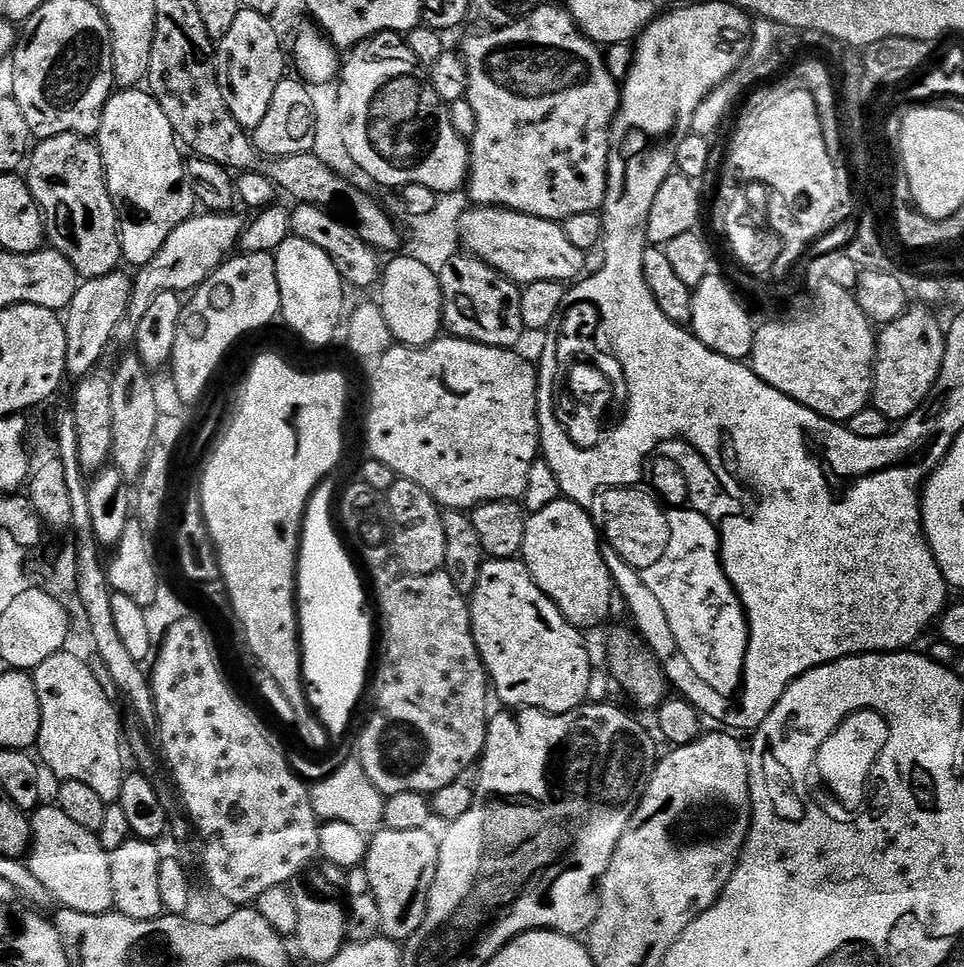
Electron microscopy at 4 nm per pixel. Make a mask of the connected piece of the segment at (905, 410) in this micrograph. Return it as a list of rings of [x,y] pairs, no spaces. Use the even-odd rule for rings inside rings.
[[[924,306],[909,307],[894,322],[883,325],[879,329],[876,341],[876,363],[872,374],[871,407],[878,409],[890,422],[903,422],[910,414],[914,414],[924,405],[924,401],[932,394],[938,374],[944,361],[944,342],[946,328],[936,321],[935,311]]]

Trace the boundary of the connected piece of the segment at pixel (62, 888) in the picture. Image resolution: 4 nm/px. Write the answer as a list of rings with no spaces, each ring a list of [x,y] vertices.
[[[41,806],[31,813],[32,842],[26,853],[28,869],[50,890],[53,901],[60,908],[69,908],[82,914],[101,916],[114,909],[114,885],[110,883],[110,854],[102,846],[99,835],[86,826],[78,826],[69,816],[62,814],[62,810],[55,806]]]

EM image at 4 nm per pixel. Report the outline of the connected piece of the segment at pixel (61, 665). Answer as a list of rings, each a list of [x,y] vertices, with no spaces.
[[[65,650],[54,654],[50,658],[46,658],[46,662],[42,662],[31,673],[34,686],[38,692],[38,702],[41,703],[41,730],[38,731],[38,738],[35,744],[35,751],[38,753],[38,760],[45,769],[48,768],[57,776],[57,781],[73,780],[74,782],[86,782],[86,786],[90,786],[90,790],[94,790],[94,794],[98,794],[98,798],[102,798],[104,804],[110,805],[119,801],[122,794],[122,782],[126,775],[126,767],[124,768],[124,756],[126,760],[126,748],[122,743],[122,728],[120,732],[120,716],[116,713],[116,708],[112,705],[112,700],[108,697],[106,689],[100,685],[100,680],[96,677],[96,672],[83,660],[80,656],[75,656],[71,650]]]

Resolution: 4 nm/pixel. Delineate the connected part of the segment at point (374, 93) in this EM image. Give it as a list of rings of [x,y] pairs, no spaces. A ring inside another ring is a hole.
[[[367,43],[357,44],[355,48],[347,53],[346,59],[343,61],[338,77],[338,85],[340,84],[340,93],[336,96],[336,116],[340,119],[340,136],[344,139],[344,148],[348,151],[348,156],[373,180],[376,184],[385,184],[388,188],[399,190],[410,186],[426,186],[430,190],[434,190],[438,194],[444,192],[456,192],[465,187],[468,170],[470,167],[470,148],[466,143],[465,137],[460,136],[448,117],[449,105],[438,98],[438,94],[434,90],[434,86],[426,79],[426,72],[421,65],[417,64],[411,56],[401,54],[401,56],[375,56],[374,53],[368,52],[369,45]]]

